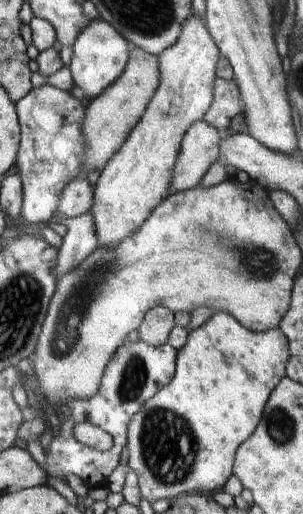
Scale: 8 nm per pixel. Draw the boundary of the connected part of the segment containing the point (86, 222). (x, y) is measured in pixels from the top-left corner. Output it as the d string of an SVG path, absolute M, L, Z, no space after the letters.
M91 210L85 215L58 220L56 223L64 224L67 228L67 233L59 246L56 266L58 284L60 278L79 267L80 263L99 247L99 240Z

